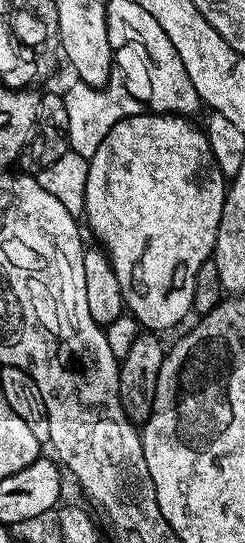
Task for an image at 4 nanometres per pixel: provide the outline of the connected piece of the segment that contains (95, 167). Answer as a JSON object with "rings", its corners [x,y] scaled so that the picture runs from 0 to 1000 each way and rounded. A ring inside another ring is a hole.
{"rings":[[[567,208],[527,212],[498,219],[408,260],[408,274],[359,295],[359,333],[351,335],[351,387],[343,390],[343,411],[367,416],[367,425],[388,433],[396,446],[429,462],[457,495],[473,503],[473,517],[490,517],[498,545],[514,556],[514,573],[543,580],[600,611],[665,613],[690,602],[710,602],[759,578],[780,578],[792,564],[792,534],[800,532],[800,503],[816,503],[816,488],[861,483],[873,453],[882,451],[882,422],[898,422],[898,392],[914,385],[914,363],[931,343],[927,324],[882,304],[865,289],[865,274],[841,258],[841,243],[820,232],[788,234],[780,221],[718,212],[649,212],[641,208]]]}

